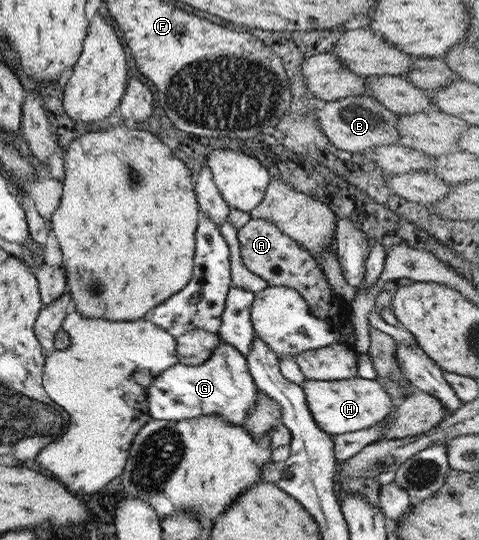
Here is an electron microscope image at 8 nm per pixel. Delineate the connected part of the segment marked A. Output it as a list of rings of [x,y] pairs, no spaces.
[[[250,219],[236,227],[238,248],[242,264],[266,281],[267,286],[283,286],[294,289],[307,302],[310,312],[328,323],[333,331],[349,319],[348,302],[331,293],[326,277],[313,259],[300,245],[288,235],[281,233],[273,223],[264,219]]]

